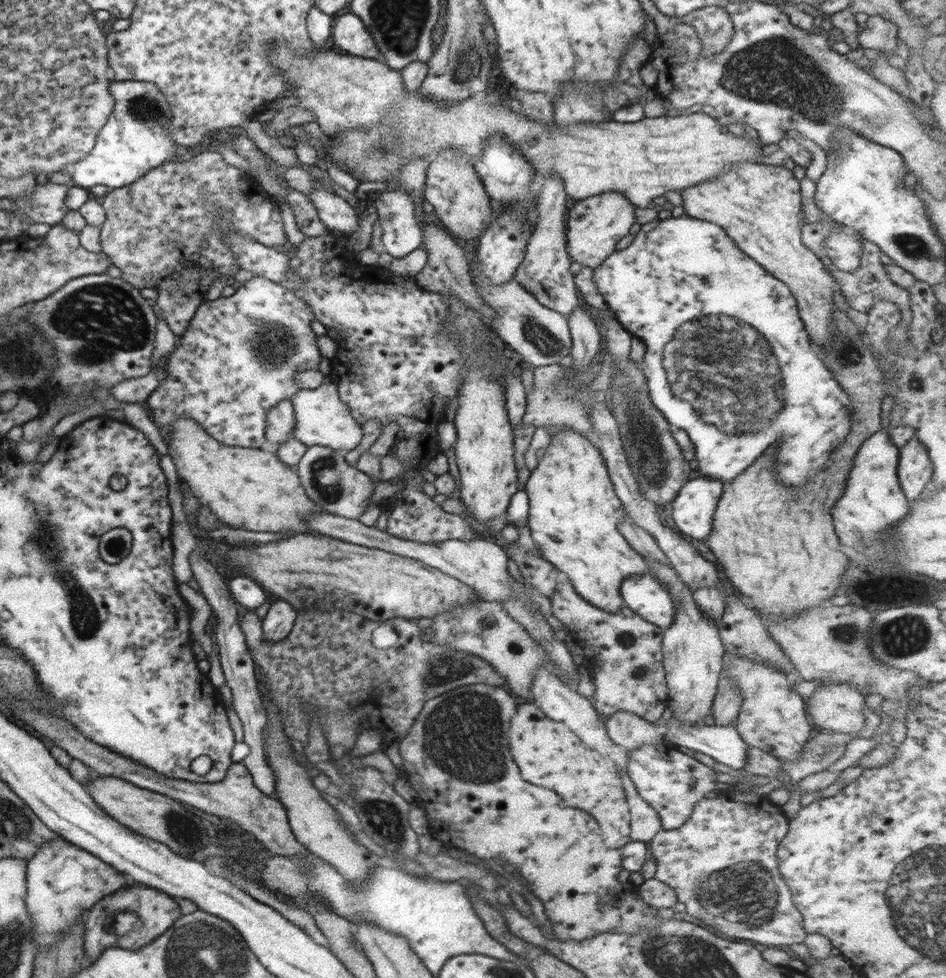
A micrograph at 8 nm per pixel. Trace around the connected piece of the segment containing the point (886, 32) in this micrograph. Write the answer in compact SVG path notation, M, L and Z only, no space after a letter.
M869 15L864 28L858 33L856 42L863 48L875 48L889 56L897 47L896 43L899 40L897 31L896 23L880 15Z

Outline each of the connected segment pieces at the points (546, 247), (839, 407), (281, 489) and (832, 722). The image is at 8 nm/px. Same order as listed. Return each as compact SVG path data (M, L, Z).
M551 174L546 178L544 189L536 197L538 216L534 222L534 230L529 236L523 261L516 269L515 279L533 292L540 304L568 317L579 305L578 289L573 281L576 267L568 256L565 235L565 218L570 209L570 199L563 180L557 174Z
M670 217L669 219L656 219L643 224L634 235L634 240L624 249L614 251L600 266L593 269L594 284L598 292L604 297L609 309L615 314L620 324L633 336L638 337L646 347L646 353L640 366L647 378L647 390L654 406L665 416L672 427L681 428L688 433L689 439L695 444L695 459L698 460L698 468L705 477L718 479L722 484L731 483L744 469L747 469L760 455L772 445L777 448L775 456L775 469L777 479L786 484L804 484L804 478L816 476L820 468L832 458L828 454L836 444L844 440L848 434L851 421L851 402L847 392L836 382L832 372L824 364L824 361L812 352L812 342L807 328L799 317L798 307L794 295L784 282L772 278L766 274L760 264L756 264L752 257L746 256L741 248L738 248L732 238L726 236L726 232L720 225L710 224L704 220L694 220L692 217Z
M191 416L176 418L171 422L171 431L168 434L162 433L179 478L185 481L202 505L208 505L208 508L211 508L212 512L230 528L254 532L310 532L307 522L302 522L300 518L304 516L305 520L308 513L326 513L316 506L316 502L308 498L295 466L284 464L276 453L255 448L226 446L212 438Z
M854 684L821 686L807 700L806 709L816 730L855 734L864 726L864 697Z

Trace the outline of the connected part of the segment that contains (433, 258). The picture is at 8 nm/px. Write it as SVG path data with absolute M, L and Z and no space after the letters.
M422 218L421 225L423 229L422 248L427 251L427 263L414 276L417 286L430 292L454 295L464 301L470 308L476 310L476 312L484 314L484 316L492 316L490 306L485 303L481 294L474 288L473 281L469 275L465 249L462 245L438 222L426 223Z

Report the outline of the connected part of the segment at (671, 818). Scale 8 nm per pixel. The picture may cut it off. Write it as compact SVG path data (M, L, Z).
M671 744L640 745L637 749L628 750L628 760L629 777L638 794L658 813L664 830L682 827L694 812L695 804L704 799L707 792L720 793L733 787L728 783L717 783L712 767L700 763L688 751Z

